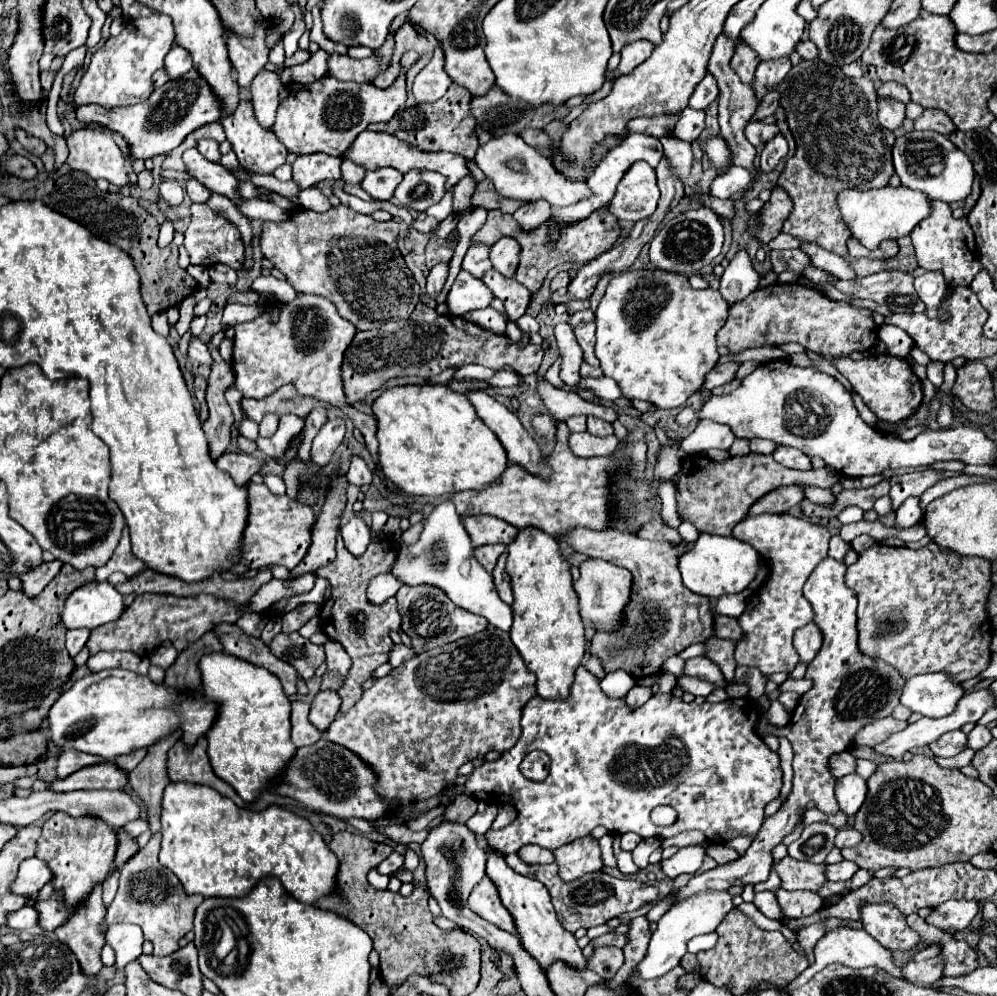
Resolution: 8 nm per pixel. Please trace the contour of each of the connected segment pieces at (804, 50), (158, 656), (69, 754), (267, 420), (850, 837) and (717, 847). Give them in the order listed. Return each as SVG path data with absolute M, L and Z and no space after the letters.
M803 40L801 44L797 44L797 52L803 60L819 60L819 50L815 48L815 44L811 40Z
M160 646L155 650L155 652L150 656L150 662L153 666L161 666L161 668L169 668L173 662L175 662L175 658L177 658L178 652L173 647L164 647Z
M65 750L65 752L59 756L59 762L57 762L57 776L59 776L59 778L69 776L69 774L77 772L79 768L91 766L91 764L97 764L97 762L103 762L103 758L101 758L101 756L91 756L91 754L85 754L85 752Z
M265 416L263 422L259 424L259 436L273 436L279 424L279 416Z
M847 826L847 828L841 828L839 834L837 834L837 848L851 848L851 846L857 846L863 838L863 834L857 832L855 828Z
M709 844L707 848L707 854L717 862L717 864L727 864L731 860L737 860L739 854L731 848L727 848L725 844Z

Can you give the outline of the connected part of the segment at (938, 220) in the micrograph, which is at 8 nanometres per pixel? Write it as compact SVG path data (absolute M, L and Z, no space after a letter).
M931 200L931 216L927 216L927 220L921 220L909 236L913 240L919 266L925 270L941 270L949 286L971 284L975 274L981 270L971 226L967 224L967 218L953 218L947 202Z

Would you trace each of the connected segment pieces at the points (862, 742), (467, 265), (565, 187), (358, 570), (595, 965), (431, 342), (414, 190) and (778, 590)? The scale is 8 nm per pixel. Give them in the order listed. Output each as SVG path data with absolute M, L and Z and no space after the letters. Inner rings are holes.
M887 716L887 718L881 718L881 720L875 720L871 724L867 724L857 736L855 736L855 744L859 746L875 746L883 740L887 740L891 734L903 730L907 726L907 722L899 722L895 720L893 716Z
M473 242L463 258L463 268L467 272L471 272L473 276L481 278L485 270L491 268L491 262L489 262L489 250L491 246L483 244L483 242Z
M505 134L505 136L491 138L489 142L481 144L477 148L477 166L493 182L495 192L499 192L499 196L509 196L509 198L515 198L515 200L521 200L521 202L545 198L551 206L563 208L567 204L577 204L579 200L591 196L591 190L587 188L587 182L565 180L565 176L555 170L555 166L549 162L549 158L545 158L535 148L527 146L521 140L521 136L517 136L517 134ZM511 160L519 160L521 170L511 168L509 166Z
M383 536L379 540L373 540L363 556L351 556L347 552L347 548L343 546L343 540L339 538L337 540L337 558L331 564L323 566L319 572L315 572L317 576L323 576L331 582L331 596L323 602L321 612L319 612L321 628L325 630L325 634L329 638L339 640L353 660L349 676L339 690L339 696L343 700L339 712L343 712L343 714L349 708L353 708L353 704L361 698L363 684L373 676L375 668L387 662L387 656L391 654L391 648L395 646L393 640L389 638L389 632L401 630L401 618L397 612L395 596L385 600L383 604L371 604L367 600L367 586L369 586L371 578L375 578L379 574L389 574L391 564L395 564L395 548L389 538Z
M603 946L603 948L595 948L593 952L593 958L589 960L589 968L595 970L601 978L605 980L611 980L615 976L615 972L623 966L625 958L623 958L623 952L621 948L617 946Z
M417 304L417 308L413 310L413 314L407 320L399 320L399 322L387 322L381 328L375 330L363 330L357 332L351 346L345 352L343 358L343 382L345 382L345 394L347 394L347 402L351 400L363 400L369 392L377 390L379 386L385 384L385 380L395 378L395 376L435 376L439 372L443 372L449 366L463 366L463 364L481 364L493 370L501 370L505 364L509 364L515 372L519 374L535 374L541 366L541 358L543 358L543 348L535 346L535 344L527 344L525 348L517 348L507 336L497 336L489 330L483 330L459 316L441 316L437 314L435 308L429 308L425 304Z
M413 168L403 176L403 182L395 190L395 198L405 208L425 212L445 196L445 182L447 178L439 176L439 172Z
M783 512L783 514L761 514L745 518L733 528L733 536L737 540L751 544L769 566L769 578L759 590L753 592L745 612L739 616L743 638L737 642L733 654L739 666L759 668L763 676L771 676L775 672L791 674L793 668L797 666L799 656L791 644L793 632L813 620L813 608L803 598L801 588L811 570L823 558L827 558L831 538L827 528L819 526L821 524L813 524L803 516Z

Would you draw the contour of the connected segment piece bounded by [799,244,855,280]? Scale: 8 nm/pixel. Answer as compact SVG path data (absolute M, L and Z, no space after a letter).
M801 244L799 248L811 258L813 266L817 266L817 268L821 268L825 272L835 274L839 280L851 280L851 278L855 278L855 272L847 264L847 260L843 260L841 256L837 256L833 252L827 252L825 248L821 248L817 244Z

